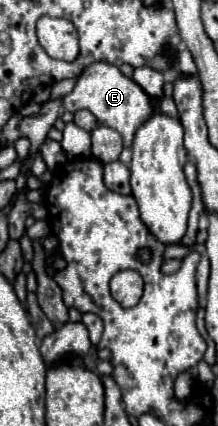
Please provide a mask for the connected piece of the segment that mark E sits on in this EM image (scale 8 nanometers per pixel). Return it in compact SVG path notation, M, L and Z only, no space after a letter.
M94 62L90 66L86 66L80 74L80 80L76 80L74 90L62 98L62 106L68 112L78 112L78 110L90 110L94 114L94 118L98 120L98 124L114 128L116 132L122 134L124 138L124 146L130 148L136 130L154 114L154 112L162 112L168 116L178 118L178 110L176 104L170 96L162 96L160 102L152 100L132 78L124 76L120 72L120 68L108 64L108 62Z

